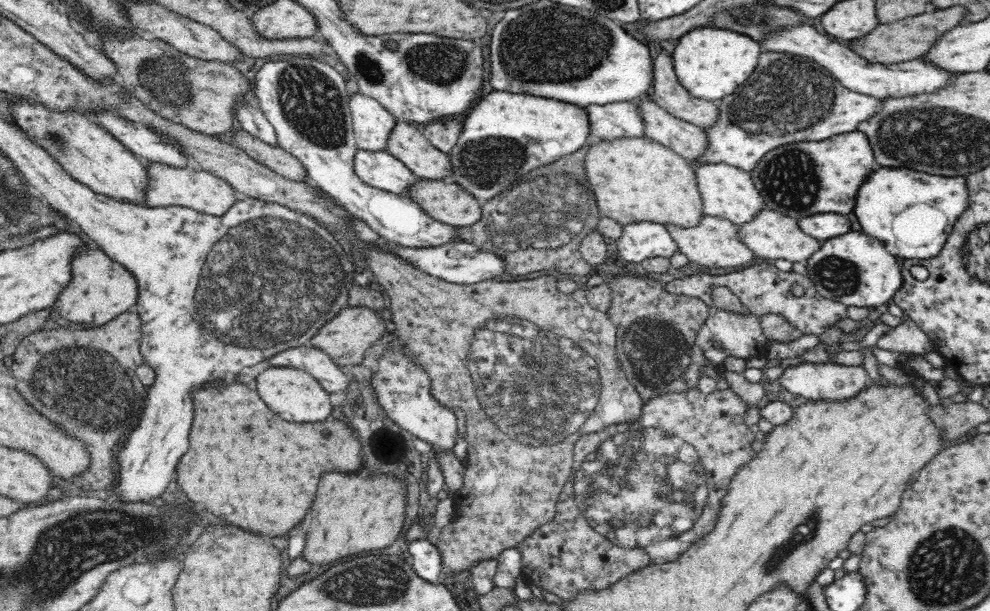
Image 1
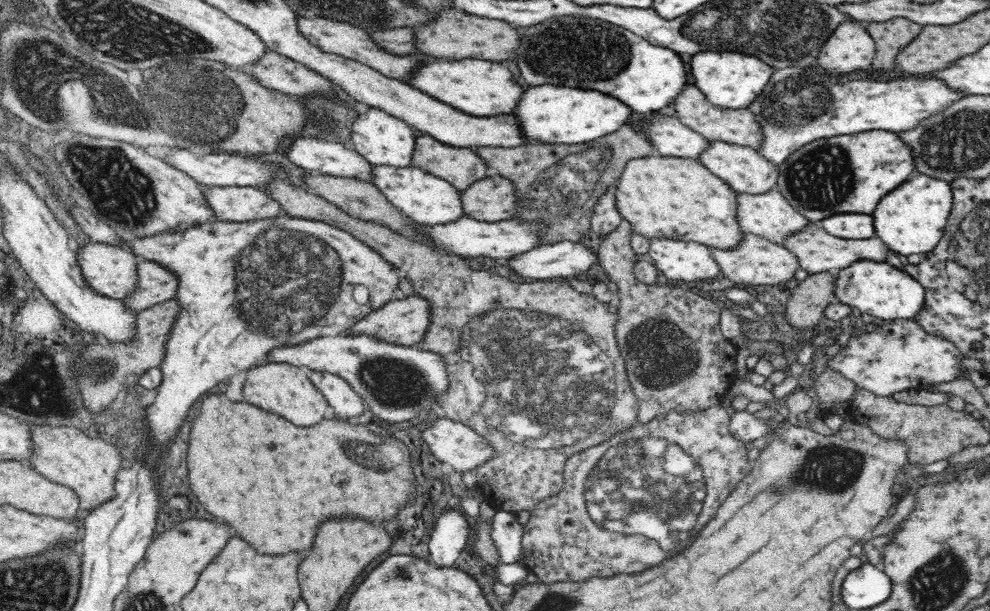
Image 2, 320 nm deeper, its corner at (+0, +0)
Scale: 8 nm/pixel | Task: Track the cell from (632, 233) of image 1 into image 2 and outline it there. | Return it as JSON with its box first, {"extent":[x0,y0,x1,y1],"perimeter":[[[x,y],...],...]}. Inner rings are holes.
{"extent":[647,238,721,282],"perimeter":[[[651,238],[647,252],[655,267],[672,280],[702,282],[721,278],[721,268],[709,246],[669,238]]]}

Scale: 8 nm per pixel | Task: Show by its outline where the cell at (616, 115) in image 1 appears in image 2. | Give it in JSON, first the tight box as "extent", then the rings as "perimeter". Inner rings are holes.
{"extent":[627,113,712,160],"perimeter":[[[657,113],[637,115],[627,120],[627,124],[634,124],[636,120],[645,120],[648,139],[656,148],[658,155],[662,157],[678,157],[683,159],[699,160],[700,155],[712,142],[704,138],[695,130],[688,128],[677,117],[661,116]]]}

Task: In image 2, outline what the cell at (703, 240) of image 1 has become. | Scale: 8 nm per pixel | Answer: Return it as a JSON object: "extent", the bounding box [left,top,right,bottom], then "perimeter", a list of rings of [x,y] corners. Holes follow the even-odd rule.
{"extent":[711,233,801,285],"perimeter":[[[745,233],[741,245],[732,250],[720,250],[711,248],[712,256],[720,265],[721,276],[729,278],[737,284],[745,285],[785,285],[796,271],[801,268],[798,257],[792,254],[786,247],[770,242],[765,238]]]}

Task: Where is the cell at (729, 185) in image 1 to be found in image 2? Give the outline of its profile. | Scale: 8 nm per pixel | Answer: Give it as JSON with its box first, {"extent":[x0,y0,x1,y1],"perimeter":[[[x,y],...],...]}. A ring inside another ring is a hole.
{"extent":[737,189,812,247],"perimeter":[[[770,189],[759,195],[740,193],[737,201],[738,207],[740,207],[738,223],[743,232],[765,238],[783,247],[785,247],[785,238],[799,233],[812,223],[810,219],[800,214],[800,211],[796,211],[788,199],[784,198],[784,195],[776,189]]]}

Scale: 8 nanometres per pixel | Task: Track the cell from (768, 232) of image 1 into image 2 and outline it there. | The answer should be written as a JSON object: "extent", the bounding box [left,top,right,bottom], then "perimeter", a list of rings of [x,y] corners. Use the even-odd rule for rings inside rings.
{"extent":[785,222,888,274],"perimeter":[[[812,222],[799,233],[785,238],[785,247],[798,257],[802,270],[811,274],[831,271],[837,273],[859,260],[888,262],[888,246],[878,238],[846,240],[828,234],[817,222]]]}

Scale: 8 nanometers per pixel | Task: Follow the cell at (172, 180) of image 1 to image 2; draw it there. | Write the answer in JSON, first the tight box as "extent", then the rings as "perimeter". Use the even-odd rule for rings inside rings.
{"extent":[203,186,286,222],"perimeter":[[[253,186],[204,187],[203,193],[219,221],[248,222],[286,215],[266,190]]]}

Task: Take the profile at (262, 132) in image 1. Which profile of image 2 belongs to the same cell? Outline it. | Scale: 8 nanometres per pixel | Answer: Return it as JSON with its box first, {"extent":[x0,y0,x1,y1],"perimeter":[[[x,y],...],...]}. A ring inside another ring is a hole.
{"extent":[284,137,374,184],"perimeter":[[[298,137],[284,149],[288,150],[288,158],[306,171],[373,184],[374,165],[359,152],[347,149],[336,141]]]}

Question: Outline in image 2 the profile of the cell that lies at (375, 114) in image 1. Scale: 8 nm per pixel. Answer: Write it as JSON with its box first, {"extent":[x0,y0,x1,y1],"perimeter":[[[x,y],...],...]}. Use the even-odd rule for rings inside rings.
{"extent":[351,107,416,169],"perimeter":[[[372,107],[368,112],[359,114],[352,126],[351,139],[355,151],[376,167],[388,165],[399,169],[413,165],[412,157],[416,150],[416,134],[407,122],[392,117],[382,110]]]}

